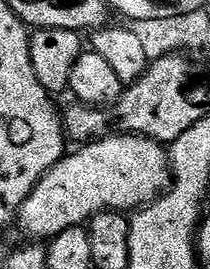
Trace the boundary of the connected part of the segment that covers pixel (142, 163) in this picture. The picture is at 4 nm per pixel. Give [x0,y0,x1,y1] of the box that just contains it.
[16,135,172,243]

